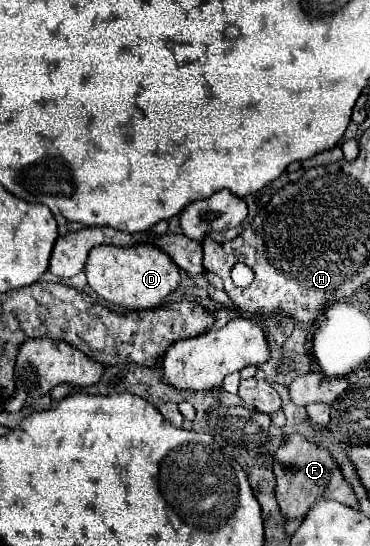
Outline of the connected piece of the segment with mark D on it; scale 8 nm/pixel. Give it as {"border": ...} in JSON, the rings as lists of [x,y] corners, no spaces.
{"border":[[[110,244],[94,246],[88,254],[84,272],[90,288],[98,296],[132,310],[160,306],[164,298],[172,294],[180,284],[180,268],[172,262],[172,258],[166,252],[152,244],[136,244],[124,248]]]}

